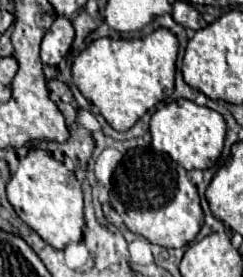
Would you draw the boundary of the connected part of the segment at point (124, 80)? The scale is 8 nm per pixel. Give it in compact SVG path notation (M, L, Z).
M157 29L141 39L99 39L77 55L73 81L113 129L127 131L173 93L177 51L177 37L169 29Z

